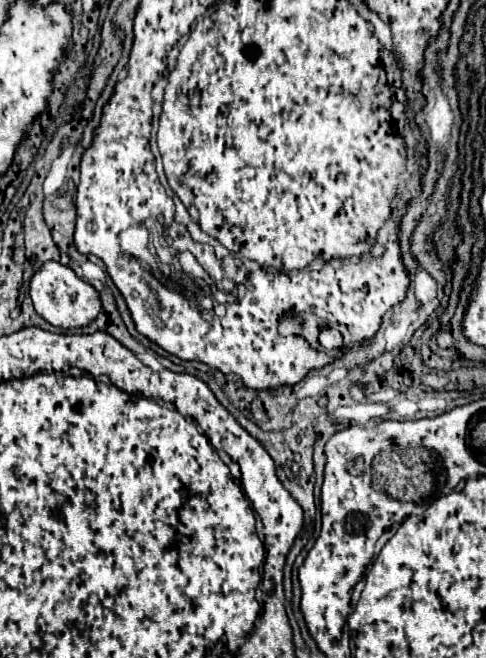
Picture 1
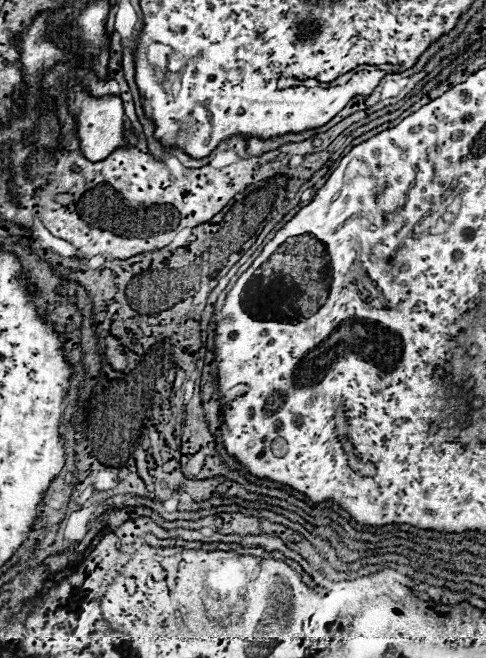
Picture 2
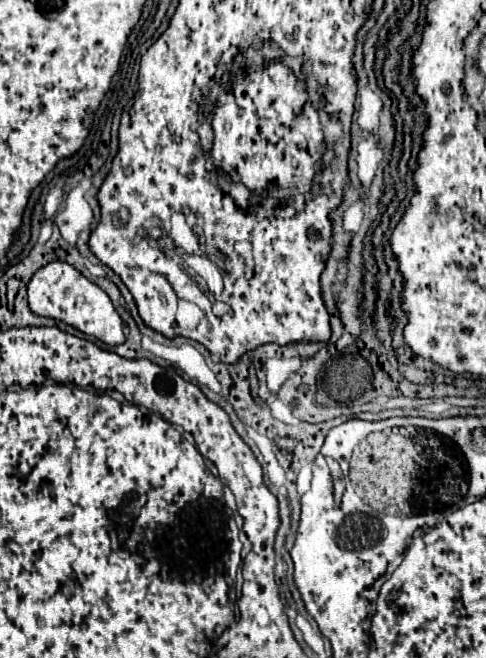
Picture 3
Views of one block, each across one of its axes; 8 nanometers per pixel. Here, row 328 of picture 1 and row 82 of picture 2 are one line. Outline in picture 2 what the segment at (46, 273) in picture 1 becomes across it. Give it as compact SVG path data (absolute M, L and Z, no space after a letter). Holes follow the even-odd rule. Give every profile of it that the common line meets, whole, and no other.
M64 82L68 94L68 108L78 120L78 136L82 152L88 160L98 162L108 158L114 150L126 146L124 142L124 108L122 100L118 96L106 96L106 98L92 98L86 94L86 88L80 84L68 84Z

